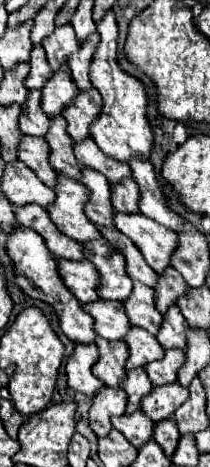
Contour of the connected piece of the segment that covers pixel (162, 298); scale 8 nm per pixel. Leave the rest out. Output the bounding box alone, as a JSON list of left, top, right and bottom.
[156,267,188,313]

